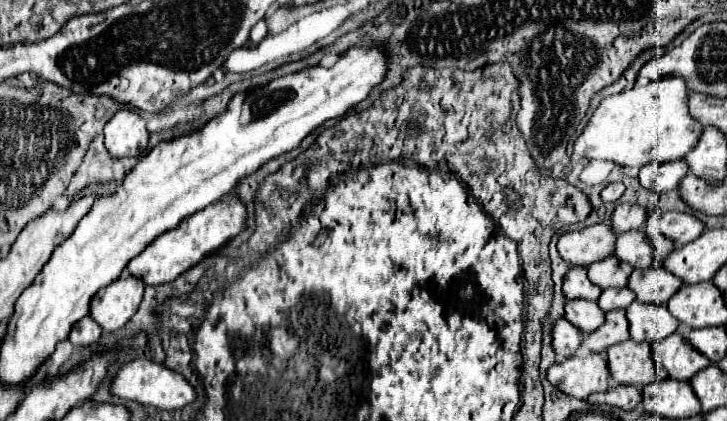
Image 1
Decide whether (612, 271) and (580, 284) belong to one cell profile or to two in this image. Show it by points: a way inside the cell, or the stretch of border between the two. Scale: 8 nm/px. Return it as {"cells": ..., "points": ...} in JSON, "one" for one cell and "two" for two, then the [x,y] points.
{"cells":"two","points":[[587,267],[589,280],[591,280],[591,282],[593,282],[594,285],[600,286],[602,289]]}

